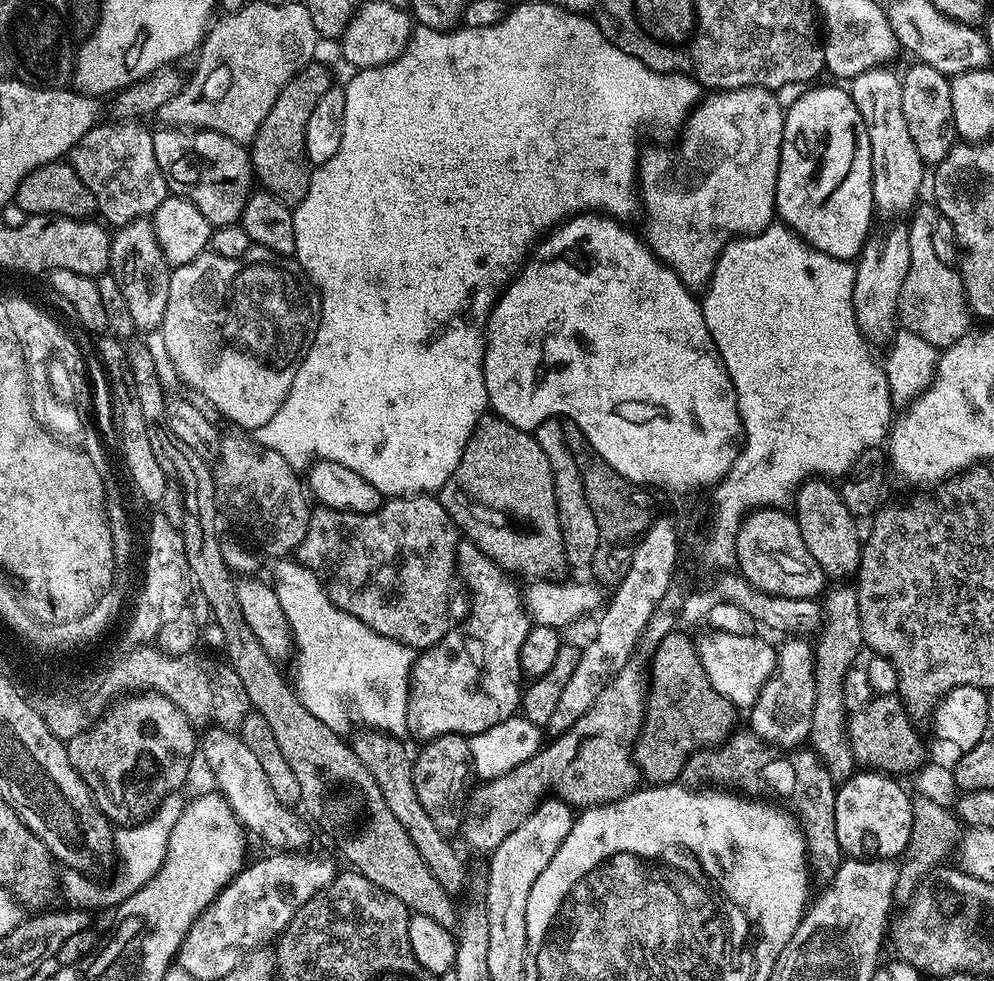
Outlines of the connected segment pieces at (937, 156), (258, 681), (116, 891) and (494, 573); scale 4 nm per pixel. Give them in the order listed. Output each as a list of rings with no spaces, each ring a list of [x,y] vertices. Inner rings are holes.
[[[913,63],[908,73],[903,73],[902,114],[906,114],[906,127],[910,130],[910,138],[914,138],[914,146],[924,159],[925,165],[935,166],[950,154],[950,150],[958,143],[954,126],[954,110],[950,102],[952,81],[943,76],[934,66]]]
[[[148,420],[146,426],[150,430],[150,442],[156,456],[167,465],[190,501],[186,508],[187,515],[191,519],[193,516],[200,527],[200,545],[193,552],[191,549],[188,567],[205,588],[204,600],[212,611],[211,619],[222,630],[223,655],[234,674],[238,674],[251,711],[266,718],[290,770],[294,770],[294,778],[298,778],[298,786],[302,786],[299,807],[312,815],[313,825],[321,824],[332,831],[333,838],[340,842],[341,854],[361,876],[374,882],[374,886],[394,894],[398,902],[408,907],[409,913],[429,916],[443,928],[455,929],[458,908],[452,905],[453,897],[438,882],[438,878],[430,874],[430,866],[422,862],[422,854],[418,854],[414,842],[410,842],[410,834],[406,834],[402,822],[398,822],[390,806],[386,806],[386,798],[382,798],[382,790],[378,790],[374,774],[366,770],[362,758],[358,758],[351,743],[347,739],[344,741],[328,725],[331,723],[327,719],[306,710],[289,677],[287,680],[280,673],[281,665],[272,660],[266,650],[262,650],[262,642],[258,642],[254,630],[250,630],[242,614],[242,606],[238,603],[237,581],[222,558],[221,541],[216,540],[216,477],[209,461],[198,458],[190,446],[179,443],[160,420]],[[363,808],[372,820],[362,821],[360,828],[348,828],[348,824],[359,818]]]
[[[176,798],[169,799],[156,809],[156,813],[147,820],[143,820],[140,824],[131,826],[120,826],[114,832],[114,852],[124,863],[124,872],[120,872],[116,876],[116,881],[112,885],[108,884],[91,884],[89,877],[83,872],[75,870],[65,871],[62,876],[62,886],[66,888],[68,894],[68,904],[75,906],[77,909],[93,910],[92,908],[112,908],[119,909],[122,902],[126,902],[126,898],[130,898],[130,894],[134,894],[146,882],[150,882],[150,878],[154,878],[154,874],[158,874],[158,870],[162,866],[162,862],[166,858],[166,850],[170,842],[170,830],[174,826],[174,822],[178,822],[180,817],[181,801]]]
[[[467,538],[457,539],[456,542],[455,575],[459,583],[461,580],[472,595],[468,617],[461,624],[453,623],[437,644],[423,649],[412,664],[412,674],[408,677],[407,735],[420,740],[419,742],[427,742],[435,736],[451,732],[459,732],[460,735],[471,738],[517,715],[520,707],[522,688],[516,683],[522,680],[520,651],[530,627],[521,595],[508,581],[511,580],[509,573],[486,554],[482,554],[482,550],[478,550],[478,546],[474,546],[474,542]]]

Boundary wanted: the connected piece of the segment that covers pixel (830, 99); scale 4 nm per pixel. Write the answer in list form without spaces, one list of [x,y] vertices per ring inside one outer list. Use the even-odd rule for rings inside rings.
[[[811,88],[801,91],[784,114],[776,211],[811,248],[839,260],[855,261],[869,239],[874,217],[870,134],[845,89]]]

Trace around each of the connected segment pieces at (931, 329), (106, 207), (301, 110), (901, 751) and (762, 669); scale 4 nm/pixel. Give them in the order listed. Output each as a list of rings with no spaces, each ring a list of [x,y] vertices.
[[[917,203],[910,216],[912,221],[906,224],[910,242],[910,270],[906,270],[906,282],[902,282],[896,314],[899,323],[907,331],[917,332],[937,350],[943,350],[970,331],[974,316],[964,293],[961,273],[953,265],[942,262],[934,250],[932,239],[938,213],[935,203],[927,203]]]
[[[104,122],[97,123],[73,146],[68,153],[67,163],[86,182],[86,190],[94,194],[97,213],[102,217],[103,223],[108,226],[123,226],[133,224],[135,220],[151,217],[152,211],[161,204],[170,194],[166,186],[166,178],[162,178],[162,170],[158,170],[158,158],[154,158],[154,142],[152,132],[144,129],[140,122]]]
[[[319,62],[302,66],[302,70],[282,86],[282,94],[274,98],[266,122],[258,126],[258,134],[250,141],[252,170],[259,187],[289,206],[302,203],[308,193],[310,165],[306,154],[306,122],[310,122],[310,110],[314,110],[318,98],[333,84],[327,68]]]
[[[873,695],[872,701],[848,717],[848,745],[857,765],[882,772],[893,778],[904,778],[907,772],[915,773],[925,763],[924,744],[916,733],[914,723],[899,695]]]
[[[713,631],[704,641],[699,641],[698,651],[714,690],[722,694],[737,709],[751,709],[752,703],[766,686],[766,682],[776,671],[778,652],[771,648],[764,640],[759,640],[759,635],[739,636]]]

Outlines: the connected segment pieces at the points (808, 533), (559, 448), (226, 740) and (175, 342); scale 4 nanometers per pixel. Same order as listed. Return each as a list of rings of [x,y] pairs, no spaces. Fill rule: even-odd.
[[[824,478],[805,480],[794,497],[794,515],[806,550],[814,554],[814,562],[822,566],[825,577],[832,582],[844,582],[855,577],[860,569],[862,536],[856,533],[857,517],[840,501],[840,489]],[[833,484],[833,485],[832,485]]]
[[[546,423],[543,428],[534,431],[538,446],[542,446],[542,454],[546,454],[546,462],[550,462],[550,470],[554,478],[554,498],[558,510],[558,522],[562,530],[564,543],[564,559],[567,567],[572,568],[573,577],[588,582],[593,579],[592,559],[594,550],[600,545],[598,522],[594,518],[594,510],[590,510],[590,502],[586,502],[586,490],[582,486],[582,474],[572,457],[572,451],[563,446],[563,437],[556,423]]]
[[[211,727],[202,736],[202,756],[203,752],[204,760],[216,779],[215,787],[227,798],[240,823],[251,835],[253,832],[262,843],[269,844],[272,847],[269,849],[276,852],[299,853],[307,849],[304,847],[312,840],[308,833],[309,825],[300,821],[299,811],[278,802],[270,781],[266,778],[266,770],[262,770],[257,756],[249,750],[246,742],[242,742],[239,734],[225,728]]]
[[[209,250],[194,258],[194,262],[186,262],[182,266],[172,268],[170,278],[170,299],[166,301],[166,314],[162,318],[158,331],[162,334],[162,342],[166,342],[166,351],[170,353],[170,362],[174,362],[174,370],[180,378],[181,385],[192,387],[197,396],[206,398],[214,405],[221,417],[225,416],[232,424],[237,424],[240,430],[255,430],[261,428],[278,414],[278,406],[290,394],[290,386],[294,382],[294,374],[298,374],[298,366],[302,358],[310,350],[314,342],[314,334],[320,325],[320,294],[311,280],[300,268],[300,263],[291,256],[275,257],[271,254],[247,254],[239,260],[224,258],[217,251]]]

